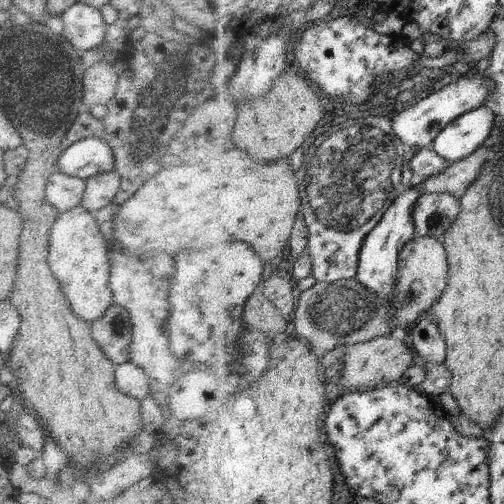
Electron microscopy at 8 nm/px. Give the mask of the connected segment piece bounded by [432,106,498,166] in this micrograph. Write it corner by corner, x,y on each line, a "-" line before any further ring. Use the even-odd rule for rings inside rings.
484,106
470,110
436,138
432,149
452,166
476,152
484,140
495,136
497,122
494,114

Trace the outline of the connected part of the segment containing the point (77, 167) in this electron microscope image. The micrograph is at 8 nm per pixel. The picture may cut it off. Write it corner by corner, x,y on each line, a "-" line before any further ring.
89,137
74,142
63,152
57,161
56,169
60,172
85,179
104,172
112,172
115,158
112,148
104,137

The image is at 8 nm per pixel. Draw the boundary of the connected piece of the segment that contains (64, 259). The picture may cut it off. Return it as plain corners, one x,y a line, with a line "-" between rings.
82,204
59,212
55,219
49,235
48,264
77,318
92,324
104,316
113,296
108,288
111,258
108,258
107,241
100,233
95,214

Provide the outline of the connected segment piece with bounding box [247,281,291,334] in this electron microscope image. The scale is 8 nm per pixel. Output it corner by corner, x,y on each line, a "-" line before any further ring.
263,281
262,285
258,286
254,296
250,298
247,322
250,322
250,326
262,328
262,330
272,330
272,332
283,332
285,334
291,319
284,314
280,314
280,310
266,296
264,288
266,288
266,282

